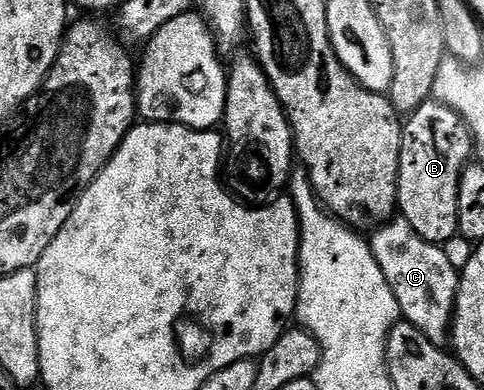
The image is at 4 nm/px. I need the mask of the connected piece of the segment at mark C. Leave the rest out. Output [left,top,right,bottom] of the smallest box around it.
[369,216,459,347]

